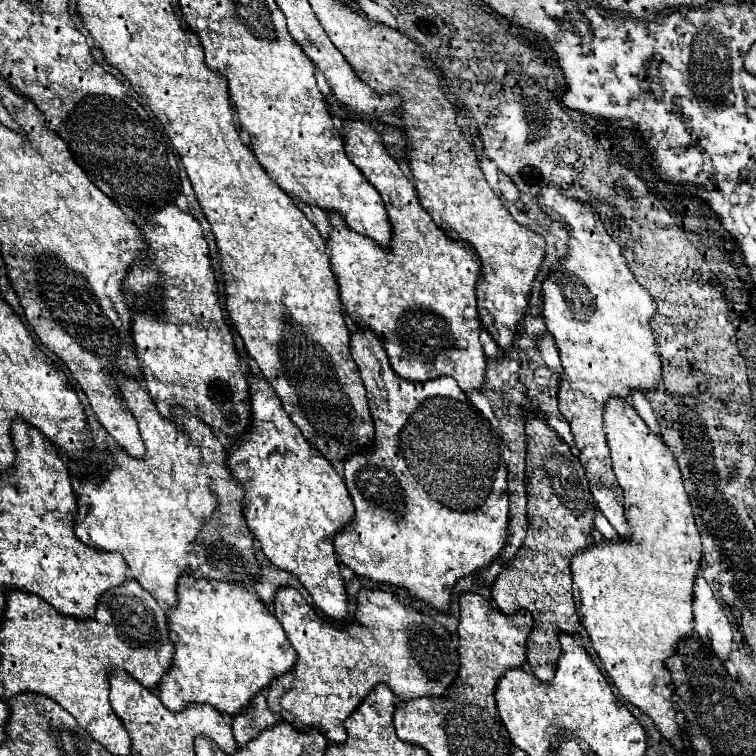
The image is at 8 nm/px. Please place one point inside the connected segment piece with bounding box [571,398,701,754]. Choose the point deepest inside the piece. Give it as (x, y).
(617, 583)

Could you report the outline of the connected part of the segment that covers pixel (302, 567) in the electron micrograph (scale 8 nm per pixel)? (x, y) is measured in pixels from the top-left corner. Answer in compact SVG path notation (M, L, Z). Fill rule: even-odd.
M249 380L251 386L251 412L253 426L241 438L239 446L235 442L227 456L227 464L237 480L245 486L245 518L253 536L259 540L263 554L281 570L293 574L305 590L311 594L313 602L331 620L345 620L349 610L349 600L345 592L345 582L339 572L339 560L333 548L335 536L347 528L355 518L355 506L349 498L345 482L337 476L335 468L319 454L319 450L299 432L275 396L273 388L265 380Z

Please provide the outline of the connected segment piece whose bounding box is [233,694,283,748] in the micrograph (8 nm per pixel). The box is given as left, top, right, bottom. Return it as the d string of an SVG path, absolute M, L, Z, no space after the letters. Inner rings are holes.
M259 694L255 696L255 700L251 700L247 712L241 712L233 718L233 736L239 748L245 748L255 736L259 736L259 732L273 728L279 722L283 722L283 718L277 712L271 712L267 708L265 696Z

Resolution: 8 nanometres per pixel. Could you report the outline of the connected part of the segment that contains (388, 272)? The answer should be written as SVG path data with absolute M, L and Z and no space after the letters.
M361 120L345 122L345 152L347 158L363 172L363 176L383 196L389 222L393 226L391 238L393 254L385 252L373 240L353 234L337 214L329 214L333 232L327 244L331 248L331 270L335 272L339 282L341 304L345 306L347 314L359 328L371 328L377 334L389 356L391 368L401 378L409 382L427 382L439 376L453 376L463 392L481 390L485 384L487 358L479 342L481 322L475 294L475 286L481 274L479 254L467 242L453 242L443 234L439 226L435 226L431 216L419 204L415 186L403 174L399 164L385 152L381 136L369 124Z

